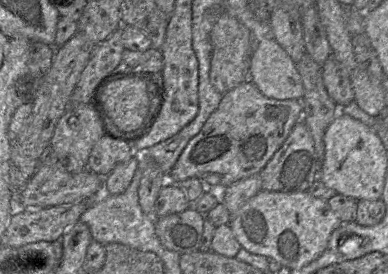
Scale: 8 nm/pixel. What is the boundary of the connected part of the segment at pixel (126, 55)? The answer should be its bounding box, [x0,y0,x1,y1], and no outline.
[111,47,163,75]

